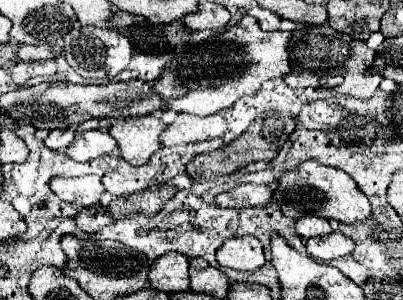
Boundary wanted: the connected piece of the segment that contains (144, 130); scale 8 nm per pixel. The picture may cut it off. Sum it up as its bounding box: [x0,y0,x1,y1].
[110,115,166,165]

